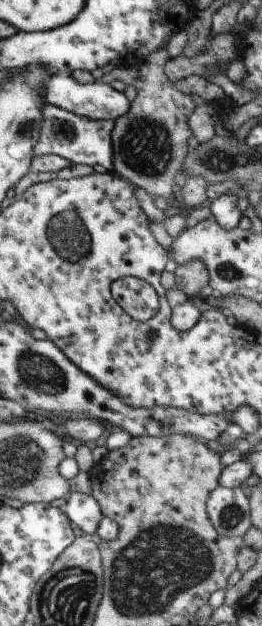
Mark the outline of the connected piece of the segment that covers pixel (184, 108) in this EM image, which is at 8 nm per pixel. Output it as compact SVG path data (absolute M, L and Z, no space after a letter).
M168 41L166 47L162 47L160 51L152 53L140 64L140 77L134 86L125 86L123 92L126 95L126 100L132 103L131 110L124 117L115 119L116 127L114 133L112 133L112 149L115 151L114 167L116 167L116 173L146 190L150 197L163 197L166 201L171 200L174 195L174 185L176 185L174 179L184 170L184 161L186 161L190 150L188 141L194 135L190 125L188 125L188 119L190 119L190 115L194 113L194 109L197 106L192 101L192 95L180 91L164 73L164 65L171 58L169 55L170 42Z

